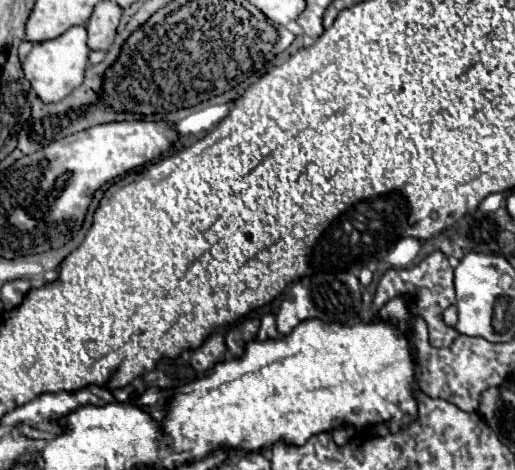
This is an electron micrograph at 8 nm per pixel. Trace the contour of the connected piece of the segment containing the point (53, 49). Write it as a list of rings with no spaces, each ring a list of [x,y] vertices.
[[[72,27],[64,35],[52,39],[52,41],[46,41],[46,43],[36,43],[32,47],[22,69],[42,103],[62,101],[74,89],[80,87],[80,83],[84,79],[84,69],[88,63],[88,53],[90,53],[90,49],[86,47],[86,29],[84,27]]]

